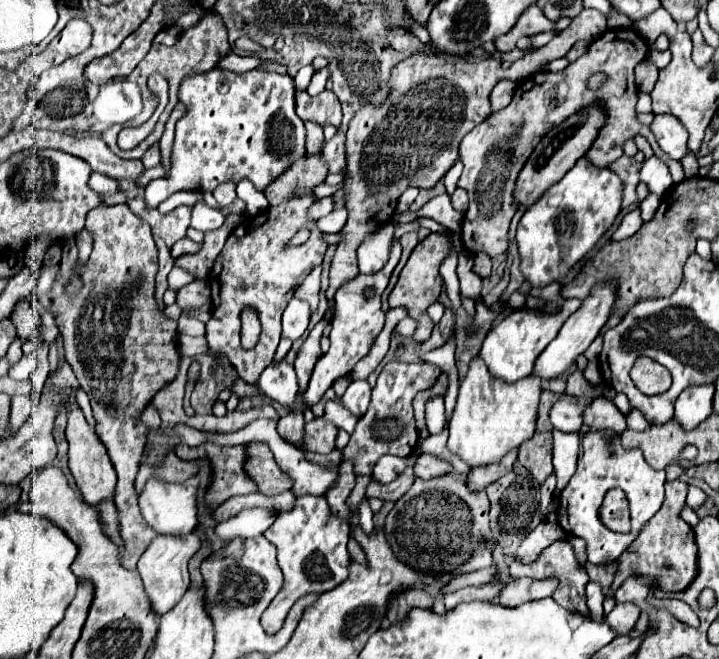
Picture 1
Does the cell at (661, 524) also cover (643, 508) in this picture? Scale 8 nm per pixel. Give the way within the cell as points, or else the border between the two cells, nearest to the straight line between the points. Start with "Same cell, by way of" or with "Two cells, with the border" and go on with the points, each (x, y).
Two cells, with the border (628, 548), (637, 539), (642, 529), (646, 527), (647, 522), (653, 516), (656, 516), (656, 513), (661, 509), (664, 502), (664, 485), (666, 481)

